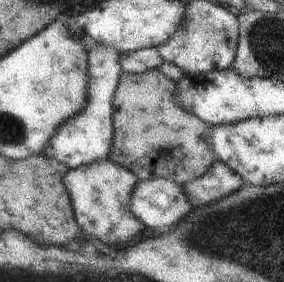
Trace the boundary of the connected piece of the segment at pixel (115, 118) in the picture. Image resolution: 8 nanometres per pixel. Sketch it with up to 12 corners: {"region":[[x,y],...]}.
{"region":[[157,68],[122,71],[107,159],[182,186],[217,160],[211,125]]}

